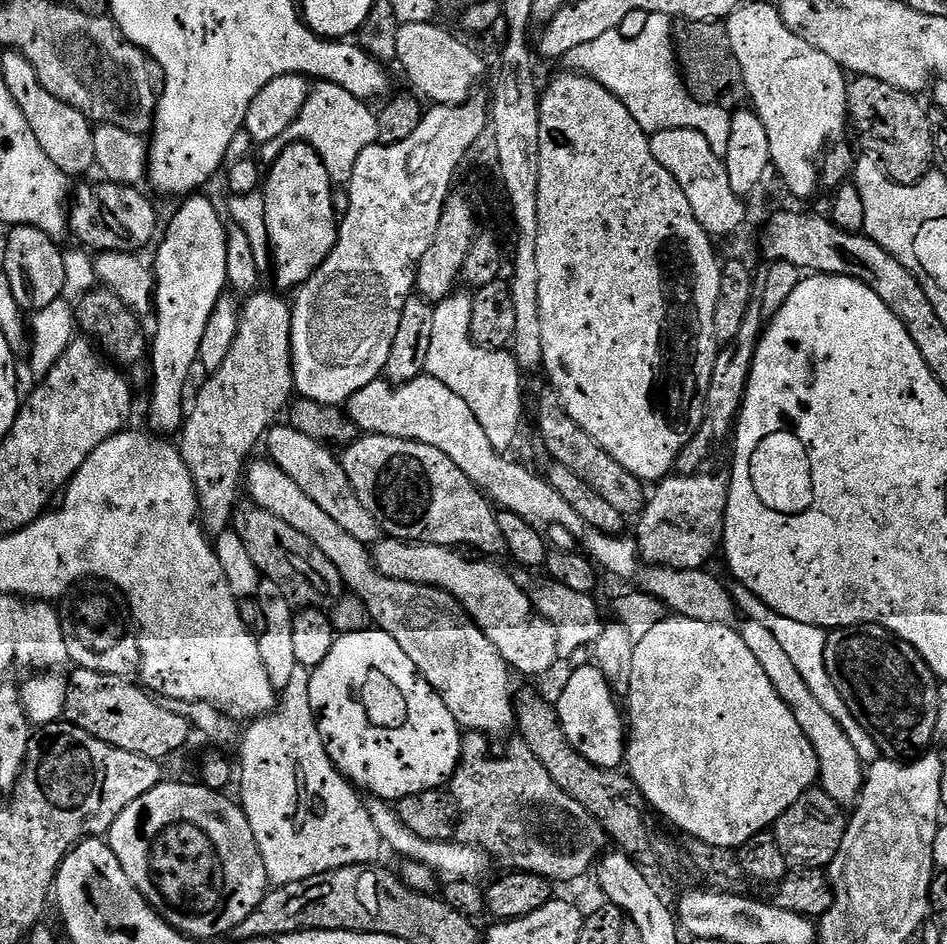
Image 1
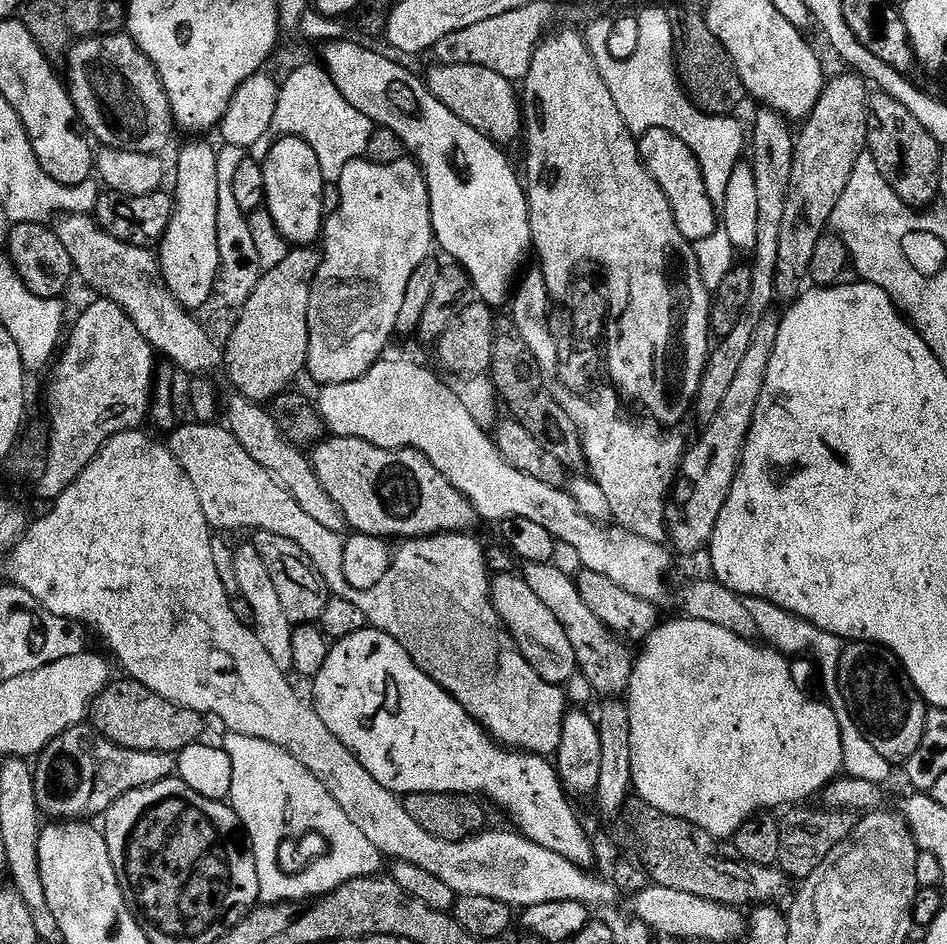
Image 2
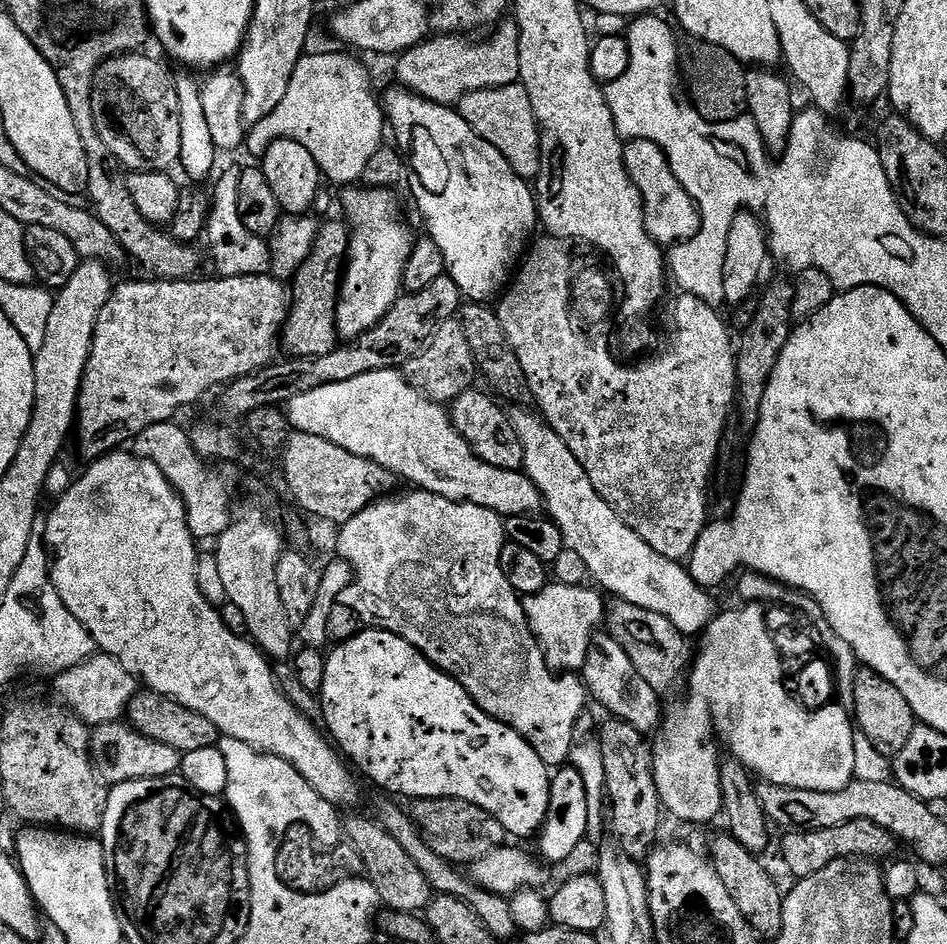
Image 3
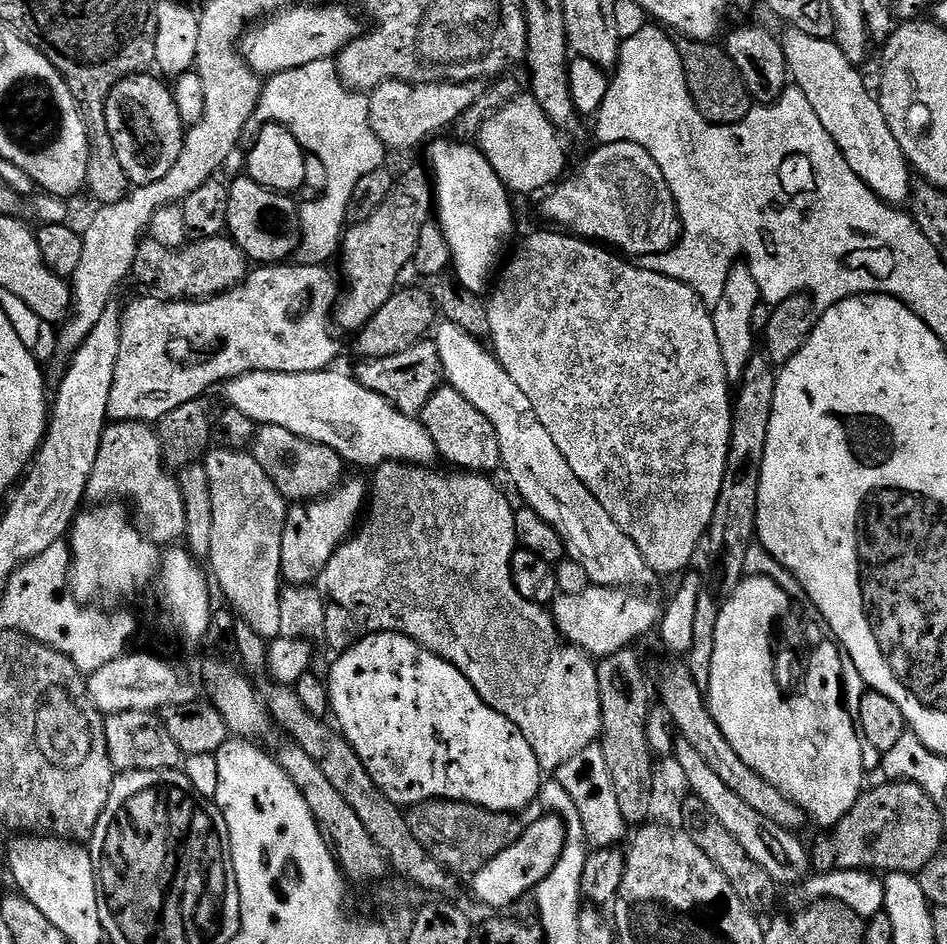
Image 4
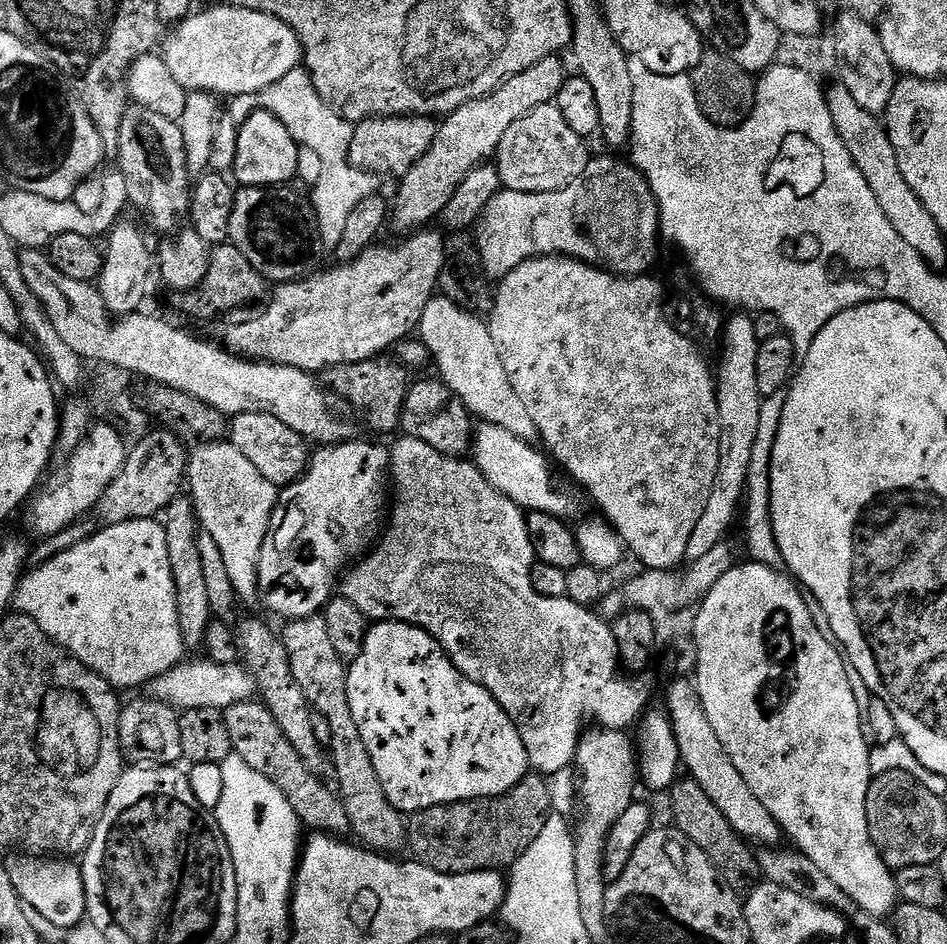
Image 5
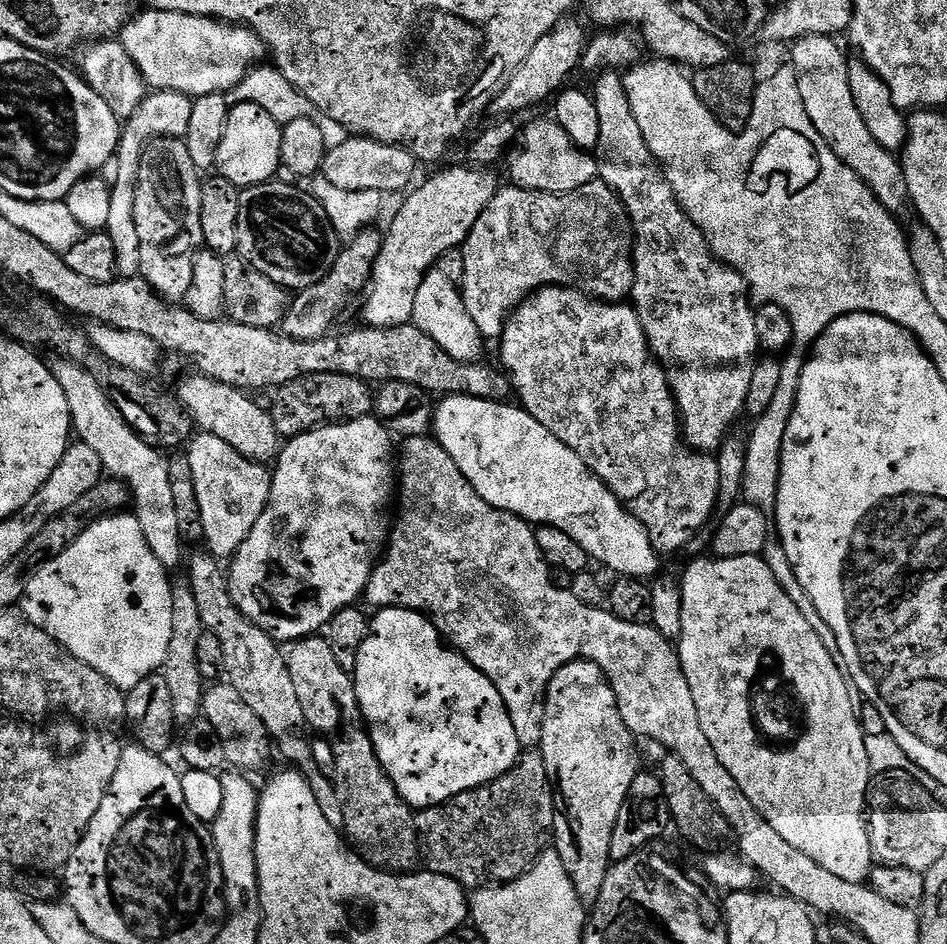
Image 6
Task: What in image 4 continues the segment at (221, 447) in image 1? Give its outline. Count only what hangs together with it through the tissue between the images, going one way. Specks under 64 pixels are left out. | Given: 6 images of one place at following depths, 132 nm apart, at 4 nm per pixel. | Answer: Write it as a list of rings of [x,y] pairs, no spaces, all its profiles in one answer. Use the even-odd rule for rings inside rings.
[[[412,168],[401,180],[399,177],[386,202],[382,202],[366,222],[353,224],[345,231],[338,261],[344,271],[342,284],[348,287],[348,293],[345,296],[343,293],[342,302],[334,309],[334,324],[341,333],[359,333],[368,319],[397,291],[404,267],[407,269],[411,265],[418,246],[418,234],[422,234],[422,226],[430,223],[434,212],[434,184],[429,173],[425,169],[424,172]]]

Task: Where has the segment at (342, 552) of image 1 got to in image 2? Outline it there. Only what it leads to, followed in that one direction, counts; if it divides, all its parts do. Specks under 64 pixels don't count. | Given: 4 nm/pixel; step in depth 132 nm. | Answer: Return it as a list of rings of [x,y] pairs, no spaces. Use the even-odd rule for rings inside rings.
[[[199,422],[191,423],[192,424],[181,423],[176,431],[167,437],[166,443],[168,450],[174,454],[174,458],[180,463],[182,470],[190,478],[190,482],[194,482],[194,490],[198,490],[198,502],[202,502],[202,514],[206,514],[206,522],[209,528],[220,534],[228,534],[224,532],[236,532],[239,528],[252,528],[251,530],[269,532],[270,534],[282,534],[282,538],[290,538],[290,542],[298,542],[298,546],[302,546],[302,550],[306,550],[310,562],[314,562],[318,574],[322,574],[322,578],[327,582],[329,593],[331,593],[332,596],[341,596],[350,602],[354,602],[354,606],[358,606],[358,610],[362,610],[362,614],[366,614],[366,618],[371,627],[377,628],[380,632],[390,634],[390,638],[394,638],[399,642],[406,650],[406,654],[410,654],[410,658],[413,662],[416,663],[431,680],[438,682],[438,686],[442,686],[442,690],[446,690],[450,693],[450,695],[460,703],[462,710],[466,710],[466,714],[473,716],[473,718],[480,723],[480,727],[483,728],[497,744],[509,750],[530,752],[534,756],[542,756],[545,758],[551,757],[559,750],[566,715],[565,689],[560,686],[556,687],[550,682],[543,681],[542,678],[535,673],[534,667],[530,666],[530,662],[526,662],[526,658],[520,652],[520,648],[516,645],[515,638],[508,633],[507,628],[505,628],[500,620],[498,610],[492,604],[493,577],[490,575],[485,545],[480,545],[479,542],[472,537],[472,534],[468,532],[437,532],[435,536],[417,536],[415,538],[405,539],[403,543],[401,543],[404,545],[402,545],[397,552],[395,549],[394,555],[392,556],[392,565],[386,570],[386,578],[382,578],[382,582],[378,582],[378,586],[374,586],[365,592],[354,590],[349,586],[346,582],[346,578],[342,574],[341,533],[326,530],[326,526],[321,526],[318,522],[314,522],[314,518],[310,518],[310,514],[306,514],[306,510],[302,510],[302,506],[298,506],[298,502],[294,502],[292,495],[290,495],[265,468],[258,466],[258,462],[254,462],[254,458],[250,458],[250,454],[246,454],[246,450],[242,450],[238,438],[234,438],[234,434],[228,431],[227,427],[220,425],[219,428],[219,423],[216,422],[210,424],[202,424]]]

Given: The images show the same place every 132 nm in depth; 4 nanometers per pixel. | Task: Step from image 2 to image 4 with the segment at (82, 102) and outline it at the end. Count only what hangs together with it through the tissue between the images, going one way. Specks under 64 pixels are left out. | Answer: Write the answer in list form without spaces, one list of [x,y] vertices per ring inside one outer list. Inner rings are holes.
[[[156,74],[128,76],[122,82],[115,84],[106,98],[106,126],[110,126],[110,138],[114,138],[114,150],[118,154],[118,162],[122,162],[122,170],[126,170],[129,181],[136,186],[153,184],[166,178],[174,162],[178,162],[178,154],[182,154],[186,125],[176,105],[173,89],[169,85],[167,88],[163,83],[167,84]]]

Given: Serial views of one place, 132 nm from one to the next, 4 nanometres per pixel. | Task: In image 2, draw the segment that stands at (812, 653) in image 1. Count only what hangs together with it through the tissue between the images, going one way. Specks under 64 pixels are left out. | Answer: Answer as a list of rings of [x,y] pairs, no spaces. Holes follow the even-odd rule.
[[[743,597],[742,602],[746,610],[753,616],[759,637],[761,639],[763,637],[765,639],[763,641],[769,647],[787,656],[794,656],[794,654],[806,652],[811,648],[818,658],[823,676],[822,682],[826,692],[824,696],[834,710],[835,717],[838,718],[839,732],[842,734],[843,773],[866,782],[874,782],[879,785],[886,783],[885,781],[894,772],[894,766],[888,763],[882,754],[878,754],[878,750],[871,746],[862,732],[858,730],[857,723],[854,722],[849,708],[845,706],[845,699],[842,697],[838,686],[837,668],[844,645],[840,637],[814,626],[809,620],[802,619],[801,616],[796,616],[792,612],[784,611],[780,607],[774,606],[769,600]]]

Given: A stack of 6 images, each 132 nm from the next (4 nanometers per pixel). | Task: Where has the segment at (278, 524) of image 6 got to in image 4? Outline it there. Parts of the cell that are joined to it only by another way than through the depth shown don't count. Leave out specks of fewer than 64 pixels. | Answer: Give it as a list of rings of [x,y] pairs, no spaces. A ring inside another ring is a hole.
[[[345,479],[335,492],[318,500],[296,502],[289,507],[282,534],[280,574],[285,581],[301,586],[311,585],[325,575],[330,558],[340,545],[353,535],[370,496],[367,483]]]

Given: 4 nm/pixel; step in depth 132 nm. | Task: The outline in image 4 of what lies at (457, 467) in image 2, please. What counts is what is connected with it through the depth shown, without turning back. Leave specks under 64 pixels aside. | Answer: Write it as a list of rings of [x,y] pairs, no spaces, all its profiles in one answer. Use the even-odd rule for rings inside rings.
[[[337,370],[323,372],[303,372],[302,374],[282,374],[281,372],[248,372],[245,376],[227,381],[222,391],[233,408],[242,410],[246,418],[256,421],[257,425],[273,424],[290,430],[307,440],[330,446],[349,465],[361,464],[367,470],[375,470],[388,460],[401,460],[403,464],[428,466],[437,459],[438,453],[434,438],[415,416],[402,414],[382,394],[374,394],[355,375]]]

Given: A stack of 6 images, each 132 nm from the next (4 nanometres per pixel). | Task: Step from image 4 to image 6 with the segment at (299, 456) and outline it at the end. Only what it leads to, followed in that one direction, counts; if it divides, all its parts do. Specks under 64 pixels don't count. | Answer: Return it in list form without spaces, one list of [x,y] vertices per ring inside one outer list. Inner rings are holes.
[[[203,374],[195,375],[186,377],[174,388],[176,399],[187,410],[193,425],[201,433],[222,438],[222,442],[234,446],[238,454],[255,460],[257,464],[271,465],[282,447],[282,437],[278,434],[278,426],[274,426],[271,411],[265,405],[263,408],[258,401],[251,400],[247,391],[231,388]]]

